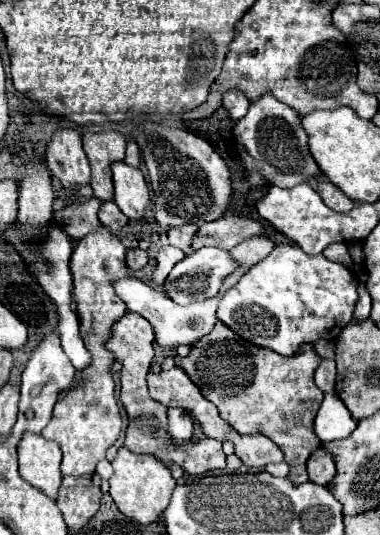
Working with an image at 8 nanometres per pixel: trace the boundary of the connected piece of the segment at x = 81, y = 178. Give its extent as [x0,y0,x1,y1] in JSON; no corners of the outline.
[46,128,90,188]

